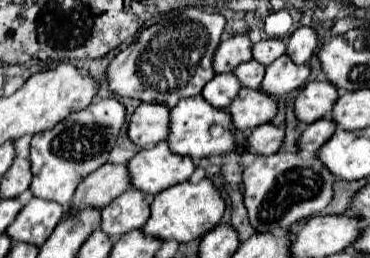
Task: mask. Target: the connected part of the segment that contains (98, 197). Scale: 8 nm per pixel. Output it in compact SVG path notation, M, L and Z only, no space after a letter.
M106 162L94 174L86 176L82 184L76 188L72 198L72 208L88 208L96 206L102 208L118 198L130 184L128 164L110 164Z

